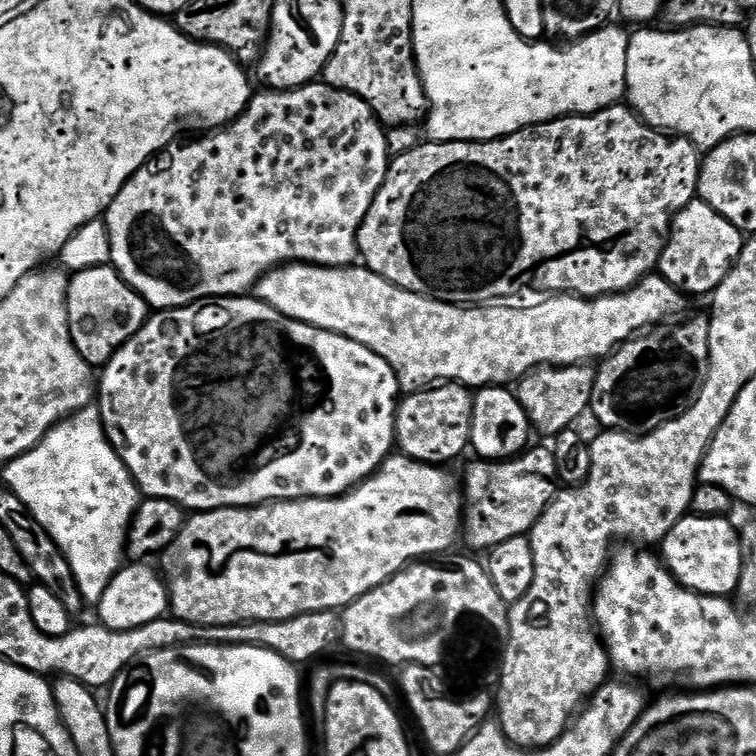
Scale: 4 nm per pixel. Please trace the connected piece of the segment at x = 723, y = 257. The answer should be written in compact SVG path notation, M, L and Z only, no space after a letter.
M691 200L679 214L672 219L672 229L668 231L668 244L662 250L658 265L659 275L670 282L682 294L704 296L716 291L734 266L744 248L745 233L741 232L718 210L714 210L704 200Z

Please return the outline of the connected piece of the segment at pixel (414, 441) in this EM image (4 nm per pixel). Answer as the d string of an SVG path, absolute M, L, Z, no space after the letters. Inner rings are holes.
M455 382L428 386L419 392L405 395L396 409L396 448L403 455L423 464L447 465L447 460L456 460L469 451L472 442L472 415L474 414L473 389Z

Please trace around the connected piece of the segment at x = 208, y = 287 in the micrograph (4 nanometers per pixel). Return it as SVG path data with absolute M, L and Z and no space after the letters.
M313 82L303 84L301 88L264 90L261 96L260 93L253 95L247 110L237 120L209 131L205 140L197 142L196 153L192 157L176 156L172 160L171 151L165 150L143 164L124 183L106 213L112 251L111 267L147 302L149 309L163 310L184 308L188 304L199 304L217 296L243 296L251 293L267 272L281 264L316 264L320 268L347 268L355 265L360 256L360 227L366 214L370 214L370 206L388 173L390 151L387 134L385 125L380 123L374 110L370 110L362 98L350 94L344 88Z

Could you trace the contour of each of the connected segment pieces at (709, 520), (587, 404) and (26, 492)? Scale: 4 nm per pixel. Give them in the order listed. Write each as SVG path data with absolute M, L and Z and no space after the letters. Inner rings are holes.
M689 514L677 522L670 534L666 534L662 541L662 559L683 588L707 596L731 597L735 593L742 574L742 550L737 525L730 521L722 516Z
M587 363L563 366L541 366L520 377L514 391L522 410L526 410L533 429L544 436L555 438L560 432L571 429L577 418L592 407L596 368Z
M89 406L67 416L53 426L29 452L3 465L2 472L3 483L27 506L28 513L48 531L50 538L58 542L58 550L66 554L66 562L70 562L70 570L74 570L74 582L78 582L85 605L99 605L106 586L110 586L125 563L128 528L142 499L141 490L130 470L108 441L99 407Z

